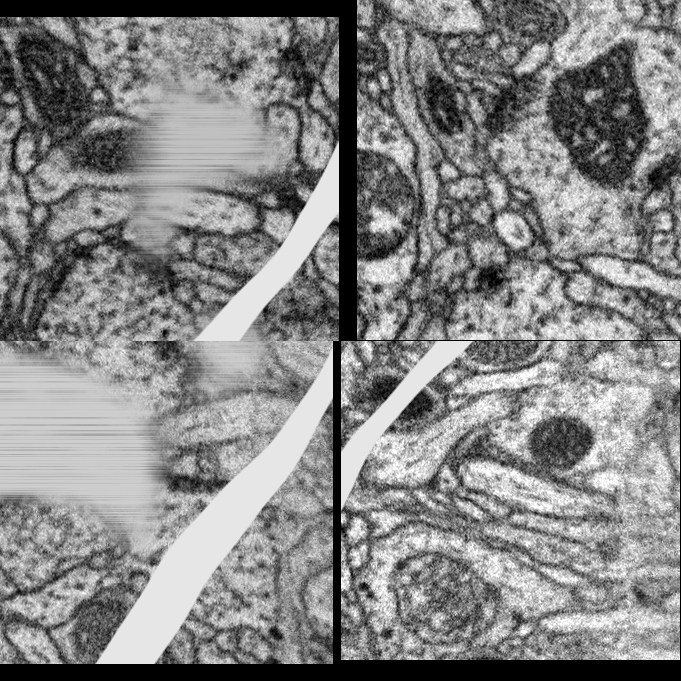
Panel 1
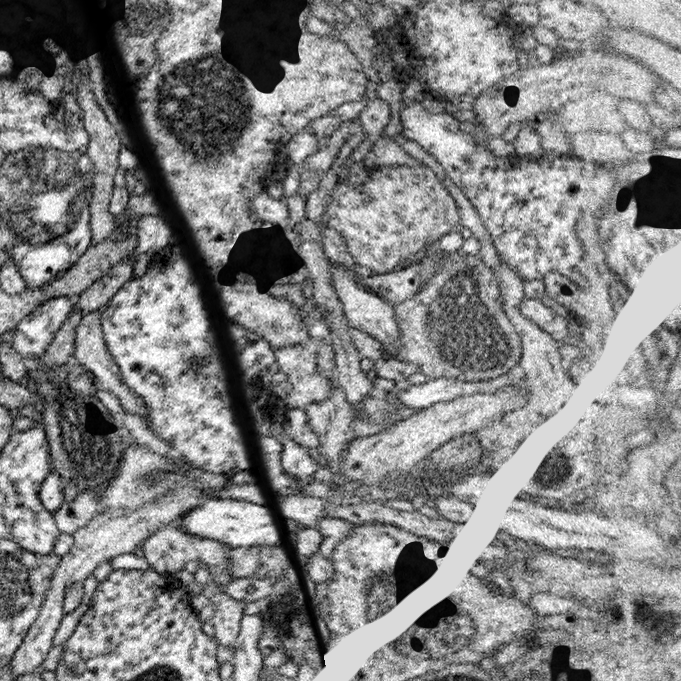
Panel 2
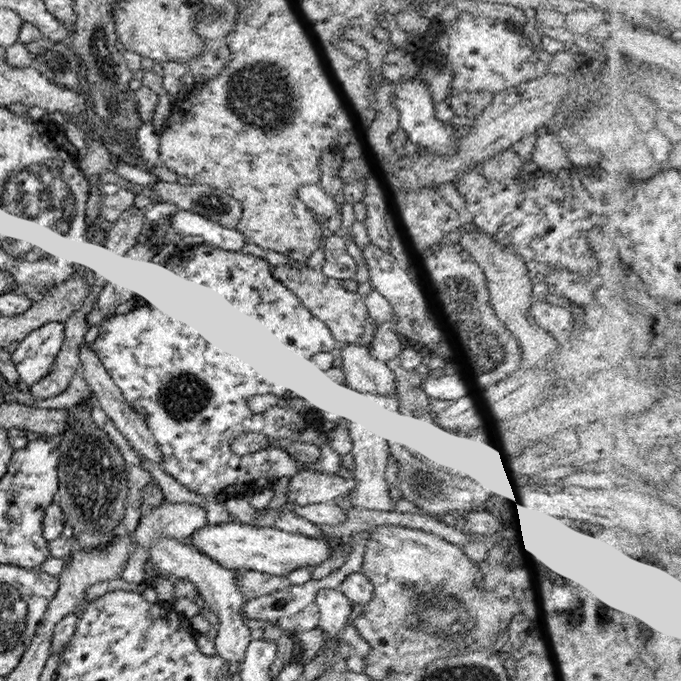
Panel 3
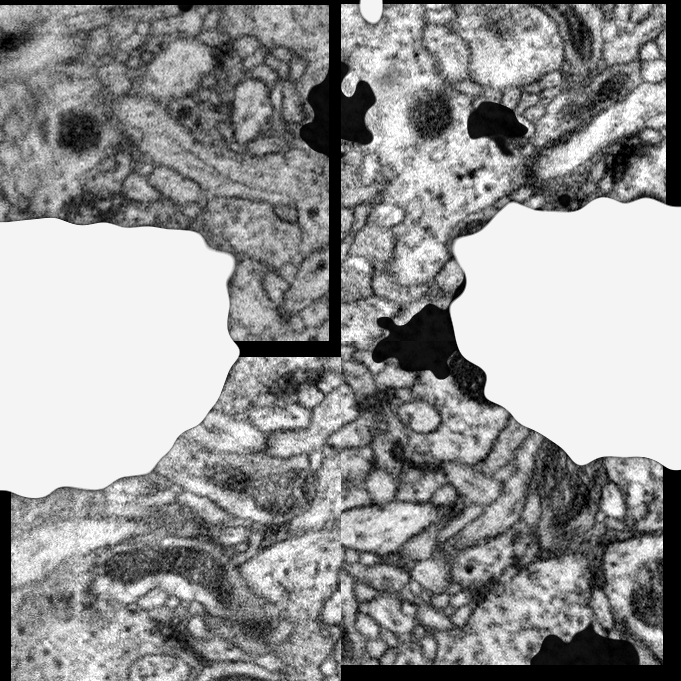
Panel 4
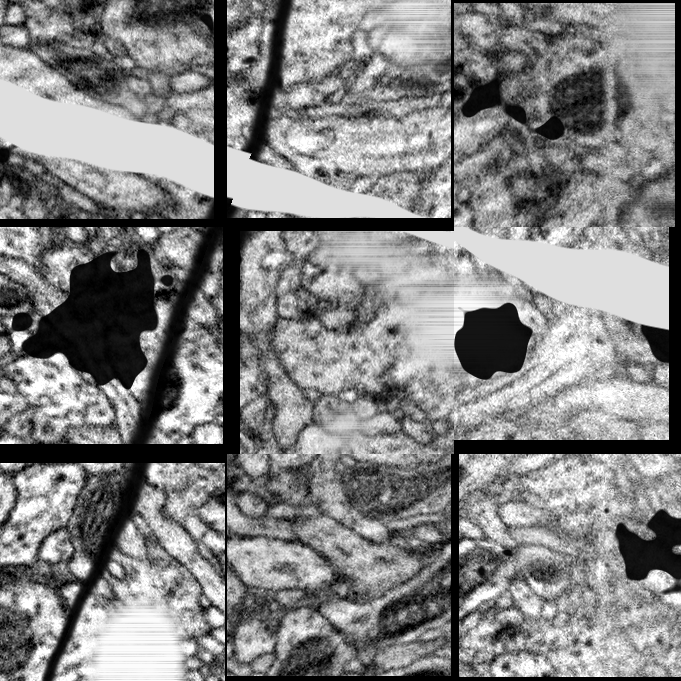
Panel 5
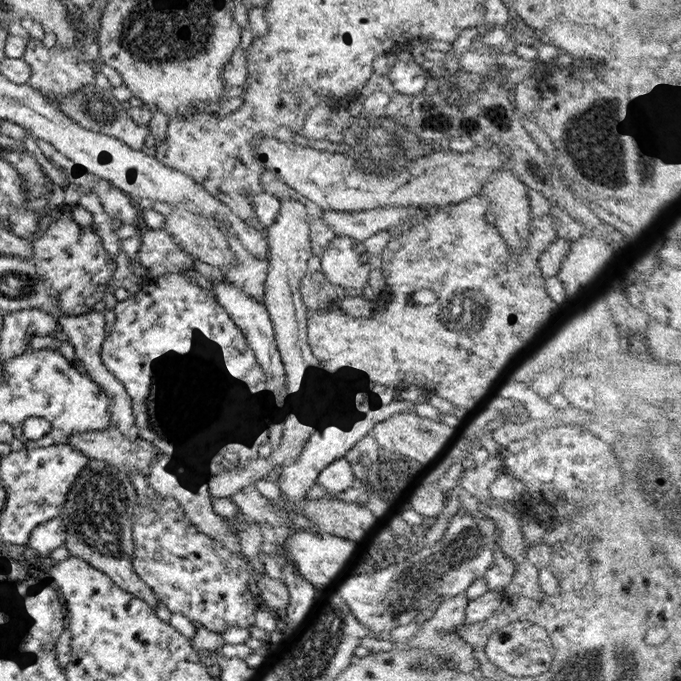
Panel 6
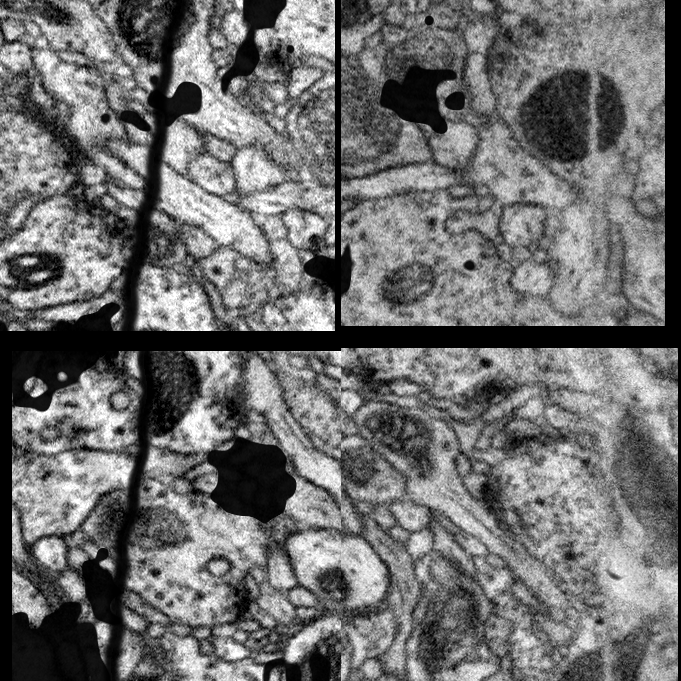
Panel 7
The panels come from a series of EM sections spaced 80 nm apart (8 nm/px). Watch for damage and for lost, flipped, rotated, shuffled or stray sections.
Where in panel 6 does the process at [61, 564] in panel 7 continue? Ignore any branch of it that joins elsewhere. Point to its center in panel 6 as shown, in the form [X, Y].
[48, 536]

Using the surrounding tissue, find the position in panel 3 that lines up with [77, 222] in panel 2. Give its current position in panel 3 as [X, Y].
[76, 234]

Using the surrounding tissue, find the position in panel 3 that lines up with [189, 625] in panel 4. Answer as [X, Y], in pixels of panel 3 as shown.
[511, 618]

